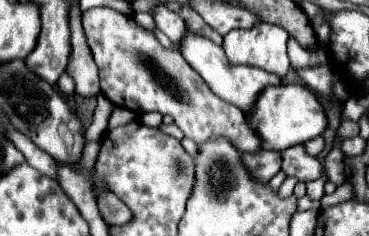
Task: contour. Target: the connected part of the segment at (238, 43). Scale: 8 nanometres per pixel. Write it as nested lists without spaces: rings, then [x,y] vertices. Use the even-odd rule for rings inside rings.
[[[255,23],[249,29],[233,29],[223,37],[223,49],[233,65],[253,65],[283,77],[289,71],[289,33],[273,23]]]

